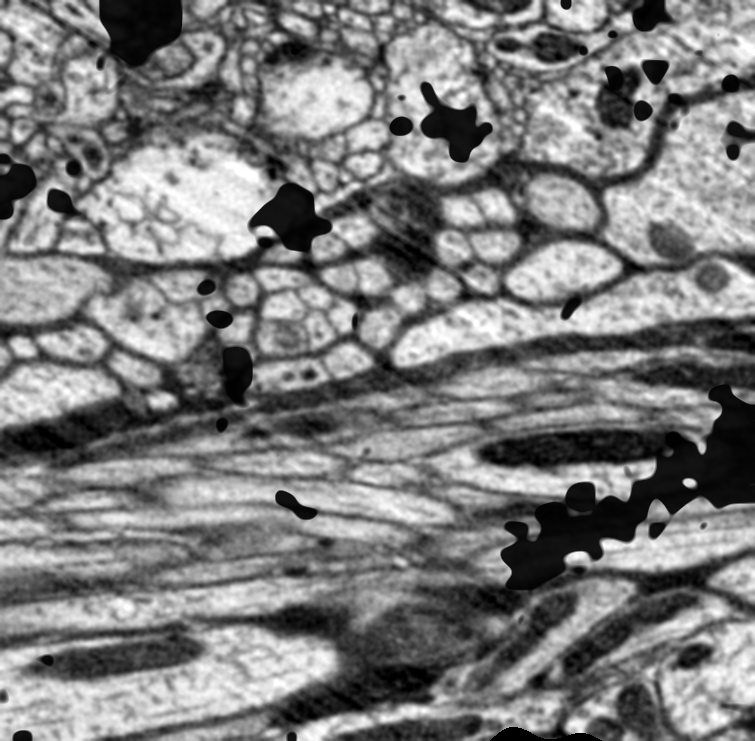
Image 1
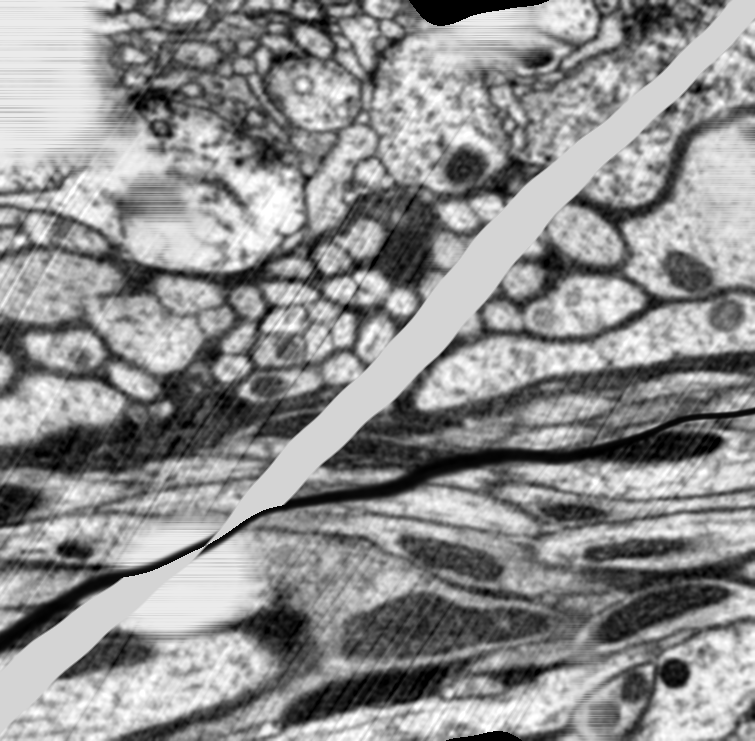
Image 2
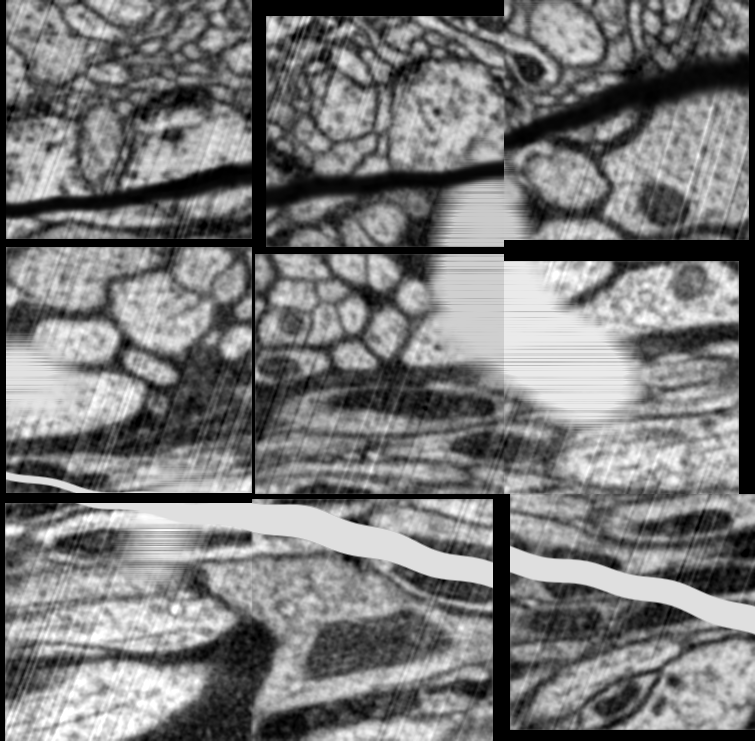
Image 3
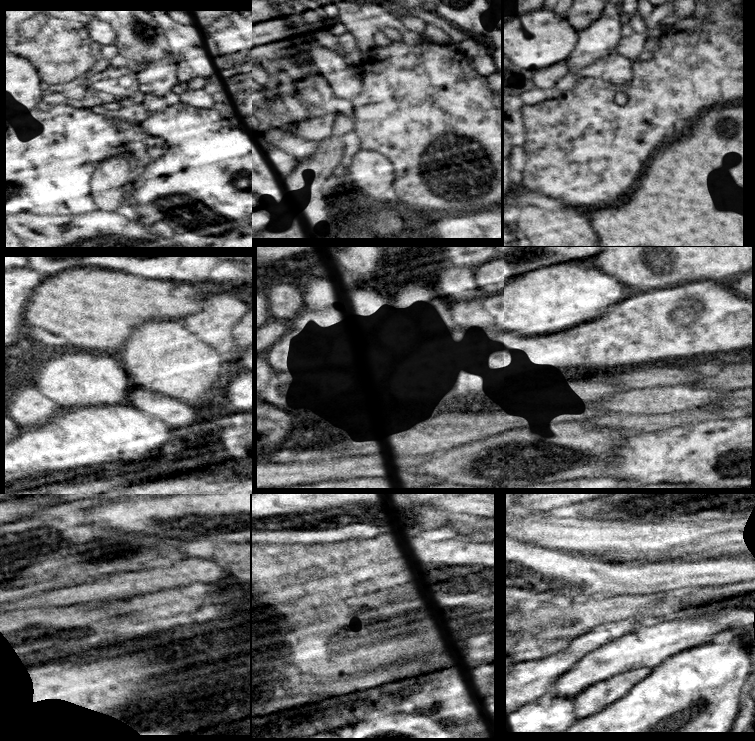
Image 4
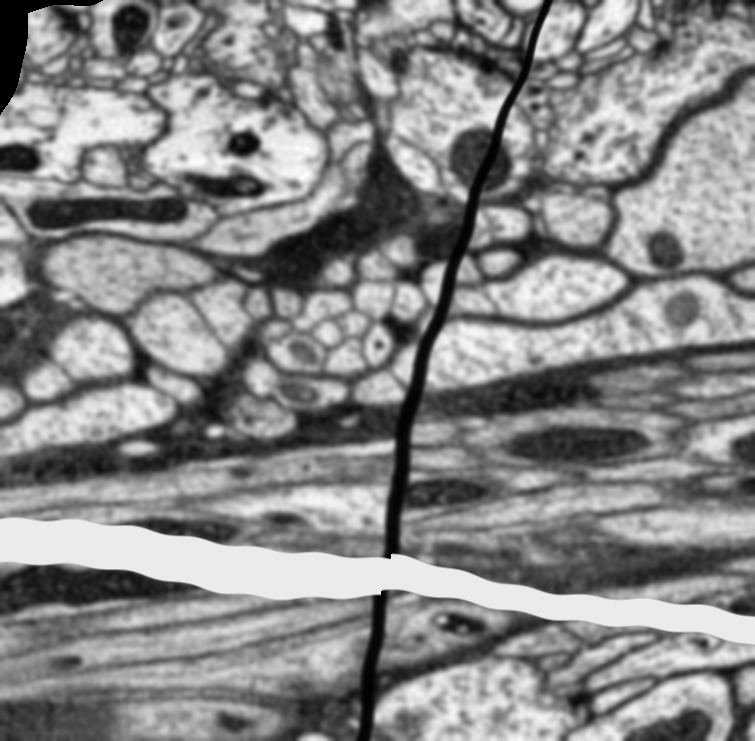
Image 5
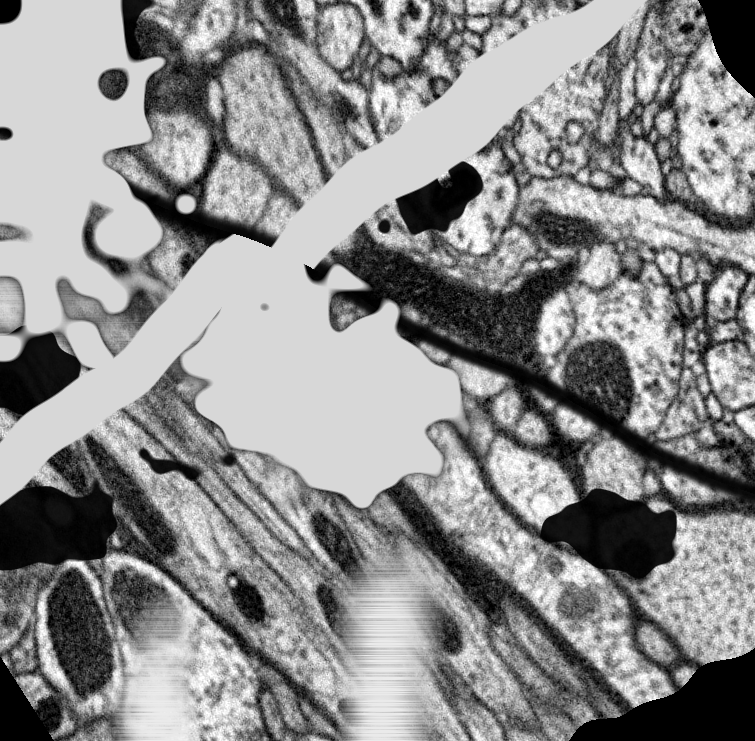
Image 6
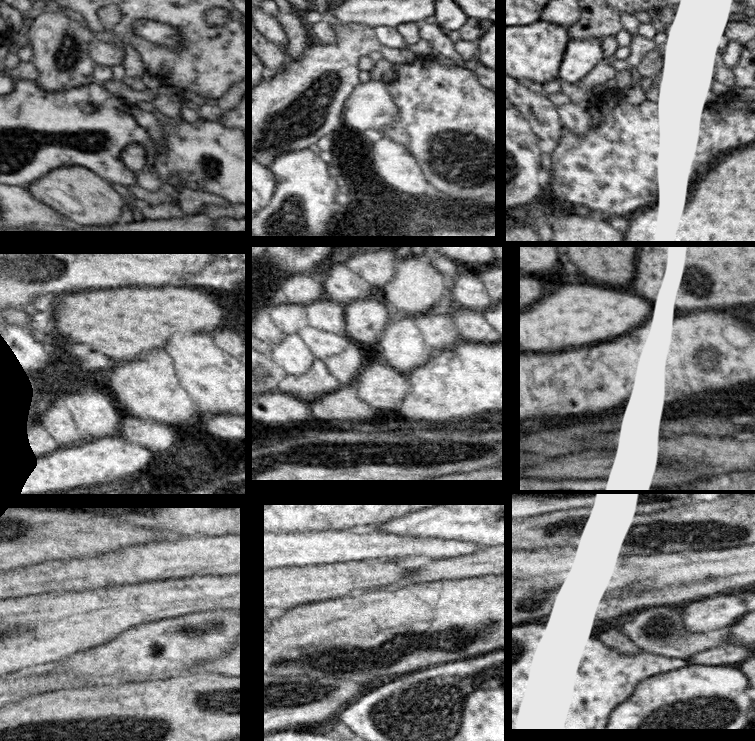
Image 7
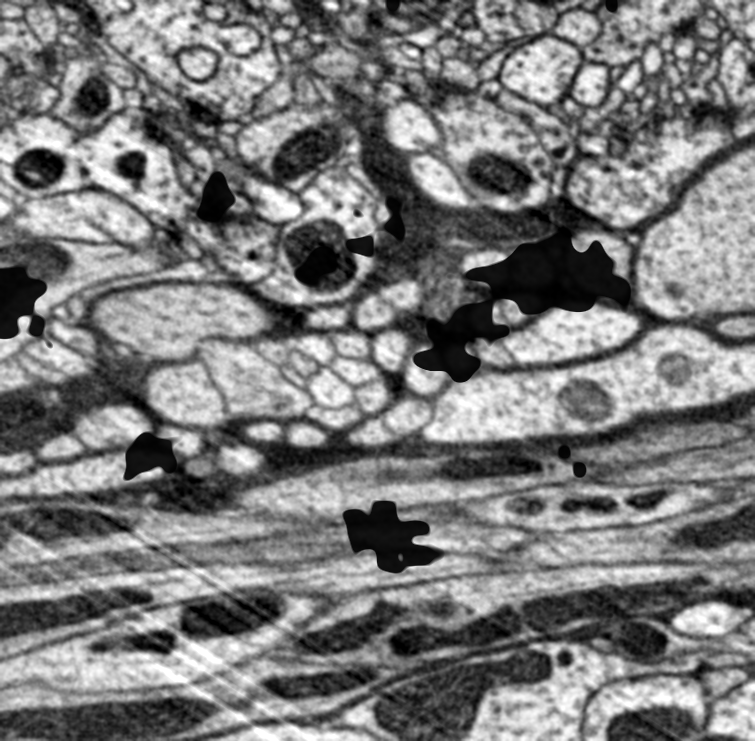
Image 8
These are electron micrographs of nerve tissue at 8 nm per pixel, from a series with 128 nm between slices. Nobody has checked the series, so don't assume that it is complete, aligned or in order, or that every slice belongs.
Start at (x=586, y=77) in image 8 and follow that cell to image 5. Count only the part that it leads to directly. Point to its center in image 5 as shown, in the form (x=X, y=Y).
(x=612, y=17)

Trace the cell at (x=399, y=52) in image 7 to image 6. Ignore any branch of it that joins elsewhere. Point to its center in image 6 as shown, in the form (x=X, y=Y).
(x=563, y=217)

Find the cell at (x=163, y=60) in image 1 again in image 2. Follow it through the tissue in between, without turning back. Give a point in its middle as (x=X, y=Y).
(x=192, y=53)

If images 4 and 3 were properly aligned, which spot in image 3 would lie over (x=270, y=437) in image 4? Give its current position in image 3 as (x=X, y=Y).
(x=262, y=424)

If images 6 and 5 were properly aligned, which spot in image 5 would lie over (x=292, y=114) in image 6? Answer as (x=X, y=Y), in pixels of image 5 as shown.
(x=147, y=254)

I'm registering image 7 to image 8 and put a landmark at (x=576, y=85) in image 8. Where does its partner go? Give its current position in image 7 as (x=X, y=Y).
(x=560, y=74)

